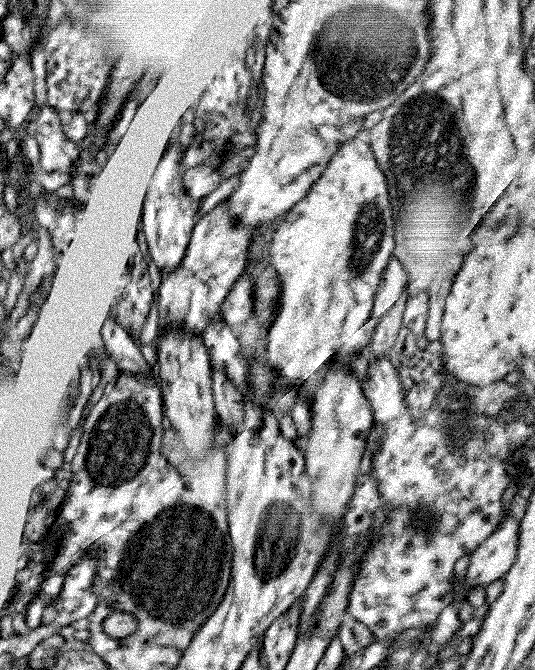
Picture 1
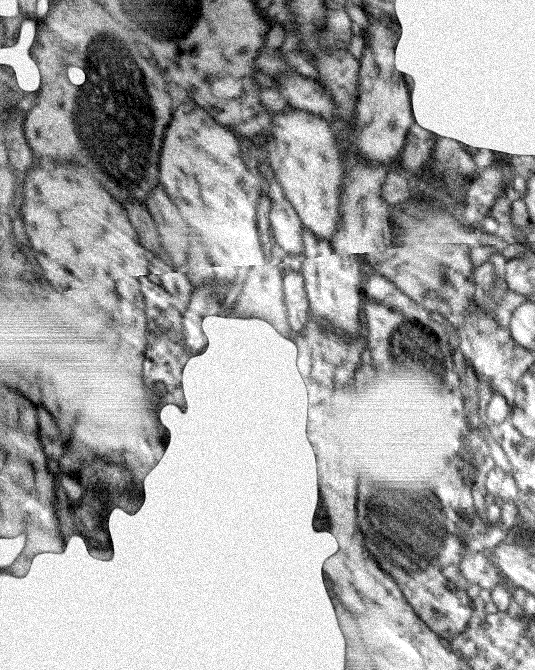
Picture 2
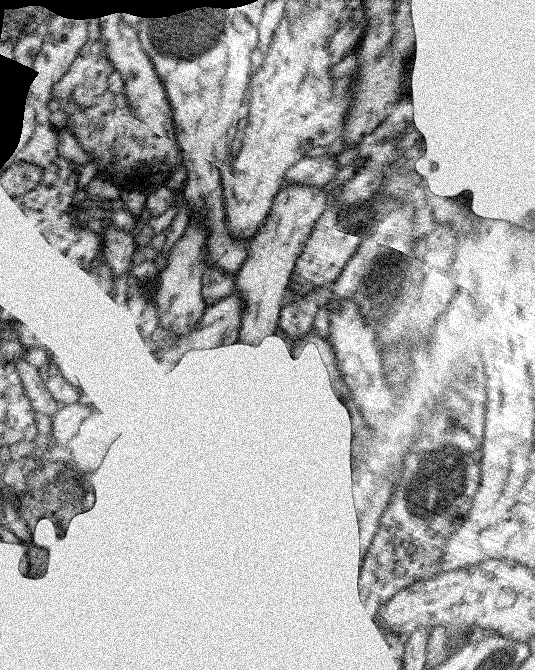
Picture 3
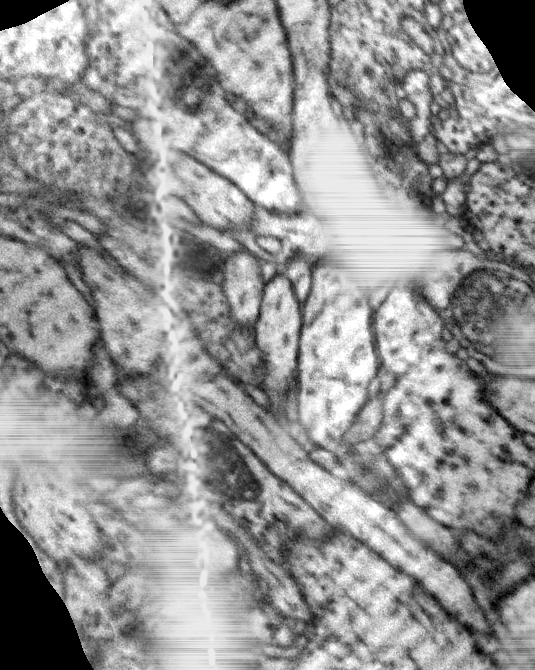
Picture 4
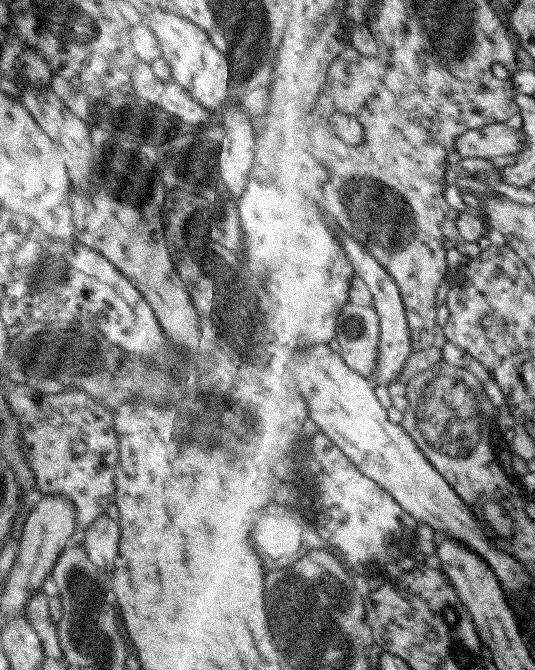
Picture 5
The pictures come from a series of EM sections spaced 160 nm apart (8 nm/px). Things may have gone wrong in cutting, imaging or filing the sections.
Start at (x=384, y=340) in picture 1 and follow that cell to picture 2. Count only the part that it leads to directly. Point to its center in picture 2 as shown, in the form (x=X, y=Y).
(x=178, y=286)

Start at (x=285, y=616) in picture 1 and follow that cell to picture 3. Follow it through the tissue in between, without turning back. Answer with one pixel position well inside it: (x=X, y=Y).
(x=428, y=508)

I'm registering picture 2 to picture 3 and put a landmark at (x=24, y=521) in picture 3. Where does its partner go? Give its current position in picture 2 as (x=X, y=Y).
(x=516, y=358)

